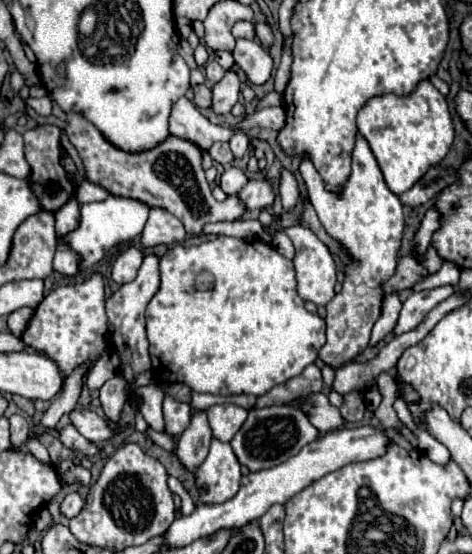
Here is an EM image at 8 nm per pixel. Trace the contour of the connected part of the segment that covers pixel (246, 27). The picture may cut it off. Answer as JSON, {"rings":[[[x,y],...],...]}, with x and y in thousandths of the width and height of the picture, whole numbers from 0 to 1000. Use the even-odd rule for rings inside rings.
{"rings":[[[504,38],[504,42],[492,49],[492,63],[496,63],[496,67],[538,70],[538,49],[534,49],[530,38]]]}

